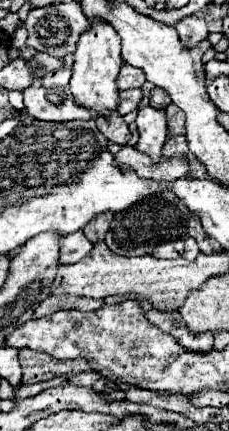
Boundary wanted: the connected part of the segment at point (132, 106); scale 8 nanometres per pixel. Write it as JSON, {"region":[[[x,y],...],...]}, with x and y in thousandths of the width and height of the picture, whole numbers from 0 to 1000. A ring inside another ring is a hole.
{"region":[[[590,204],[590,209],[528,209],[528,213],[520,213],[511,260],[520,260],[528,269],[546,269],[555,260],[598,255],[607,232],[616,232],[616,204]]]}

